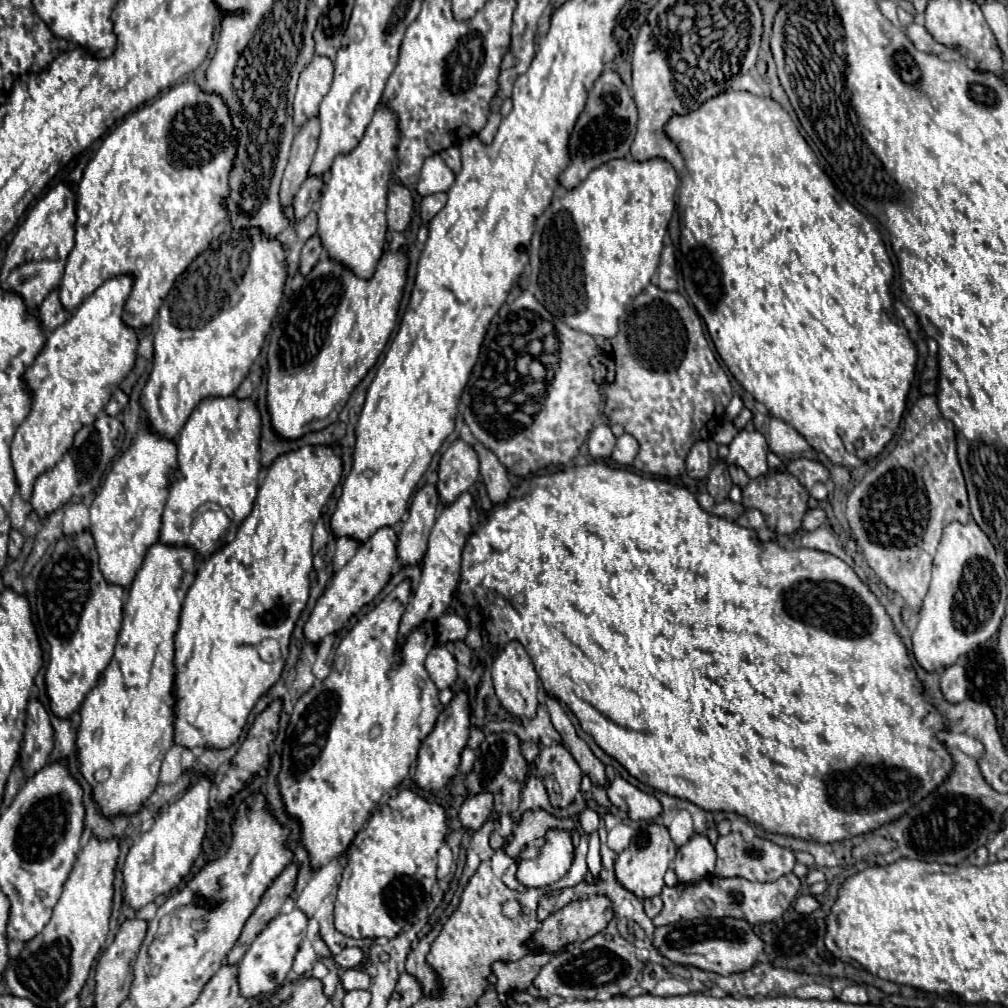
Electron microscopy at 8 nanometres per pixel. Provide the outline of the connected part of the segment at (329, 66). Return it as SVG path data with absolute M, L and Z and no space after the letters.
M315 56L301 72L295 94L295 126L301 128L307 120L317 116L319 102L329 92L333 82L333 62L325 56Z

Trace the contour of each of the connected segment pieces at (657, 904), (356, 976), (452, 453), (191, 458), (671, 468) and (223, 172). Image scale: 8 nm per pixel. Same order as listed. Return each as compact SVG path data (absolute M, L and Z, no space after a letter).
M655 896L655 898L647 898L647 900L643 900L643 906L645 906L645 914L647 914L649 918L655 918L655 916L661 912L663 902L661 902L659 896Z
M359 968L345 970L341 976L341 984L345 990L365 990L365 988L369 988L369 982L371 982L371 978Z
M455 440L441 456L437 476L439 500L449 506L459 498L459 494L471 490L479 478L479 460L475 450L467 442Z
M235 396L229 398L205 398L189 416L183 430L179 432L175 444L177 444L177 472L175 472L175 484L171 486L165 512L163 512L163 526L161 526L161 544L171 546L189 546L195 550L199 560L205 560L213 552L221 548L219 536L215 536L215 512L205 512L197 516L197 508L203 502L217 502L219 506L229 506L233 510L233 522L239 526L247 512L251 512L255 496L257 496L257 478L259 478L259 430L261 430L261 418L259 410L253 400L237 400Z
M647 286L621 316L619 334L611 338L609 344L613 352L607 360L609 372L603 386L607 392L605 412L609 414L611 424L621 424L627 434L637 438L641 450L633 466L661 478L683 476L689 450L695 442L711 438L711 430L717 426L717 410L721 420L733 396L731 382L703 336L699 314L679 292L665 292L657 286Z
M181 82L181 84L173 86L169 92L165 92L163 96L159 96L157 100L153 100L151 106L143 106L137 112L129 114L109 136L105 136L101 148L97 150L93 160L83 170L83 178L81 178L79 188L77 188L75 246L67 256L65 274L63 274L63 280L61 280L61 286L59 286L59 300L61 300L63 308L67 312L73 312L83 302L83 298L93 294L105 280L115 278L115 276L131 276L133 278L133 288L131 288L131 294L129 294L125 310L123 310L123 322L133 330L141 330L141 328L149 326L155 320L155 316L159 312L159 306L163 304L163 300L169 294L175 280L185 272L185 268L199 254L203 254L209 248L209 242L213 238L213 228L221 220L227 218L227 212L221 206L221 200L223 200L223 196L227 196L227 172L231 170L231 156L235 156L235 130L231 128L231 118L227 116L227 106L223 104L223 100L219 100L219 96L201 92L193 82Z

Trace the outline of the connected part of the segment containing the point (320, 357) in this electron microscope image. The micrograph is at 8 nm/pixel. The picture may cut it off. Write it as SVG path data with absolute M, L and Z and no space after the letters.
M385 250L377 272L371 280L355 278L347 268L323 256L305 276L299 292L295 292L275 316L271 326L271 342L267 348L267 410L275 434L283 440L299 440L309 432L317 432L333 424L351 398L355 386L367 376L369 368L383 352L391 330L395 328L399 298L405 284L407 256L403 252Z

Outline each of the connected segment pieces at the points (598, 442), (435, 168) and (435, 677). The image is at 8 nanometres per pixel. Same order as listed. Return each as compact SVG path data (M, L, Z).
M597 424L591 434L589 434L589 452L595 458L609 458L613 454L613 446L615 446L617 438L613 436L611 428L605 424Z
M439 154L429 156L423 164L419 178L419 196L447 192L455 182L455 172L443 162Z
M435 646L429 652L425 660L425 668L429 672L429 678L435 682L439 690L451 688L457 680L457 662L445 646Z

